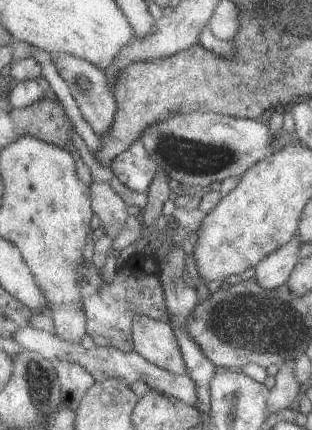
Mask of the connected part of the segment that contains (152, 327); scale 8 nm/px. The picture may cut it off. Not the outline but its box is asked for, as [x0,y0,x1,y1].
[131,315,186,372]

